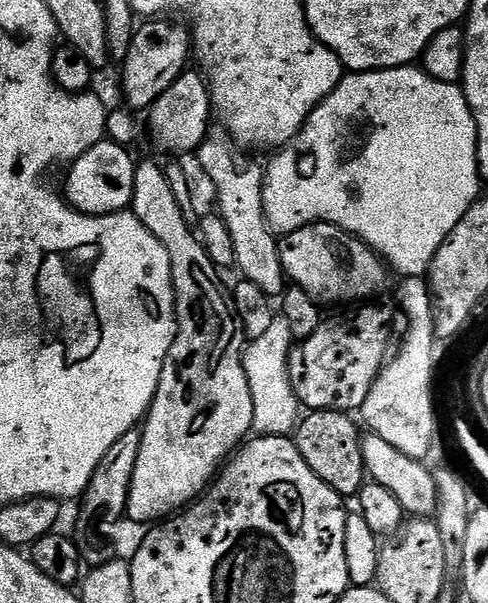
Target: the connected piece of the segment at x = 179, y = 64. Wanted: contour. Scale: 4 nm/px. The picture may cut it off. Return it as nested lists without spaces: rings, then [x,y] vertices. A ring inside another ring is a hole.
[[[154,17],[143,22],[146,24],[135,30],[126,58],[121,60],[125,106],[135,112],[152,108],[155,101],[187,70],[189,63],[186,62],[191,62],[192,35],[187,24],[169,23],[168,20],[166,17]]]

